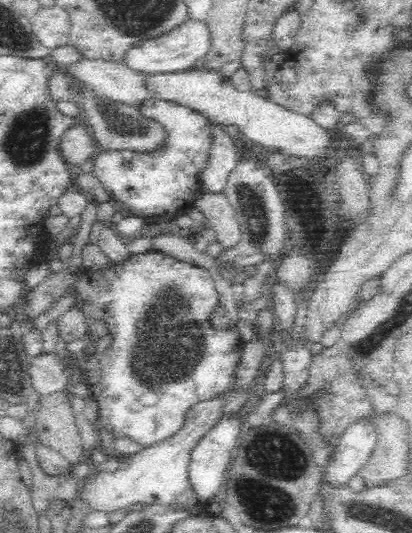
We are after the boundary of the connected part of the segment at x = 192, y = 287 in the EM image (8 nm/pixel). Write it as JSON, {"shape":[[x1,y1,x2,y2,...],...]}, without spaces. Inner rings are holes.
{"shape":[[148,251,141,254,132,254,130,259,126,263,114,264,112,269,106,271,90,271,83,270,79,274,79,279,74,279,73,276,66,273,64,270,57,274,50,274,42,282,40,282,31,293,28,294,26,300,25,310,21,310,19,313,19,319,23,316,39,316,46,309,48,309,52,302,54,302,59,295,66,290,69,286,75,285,76,303,83,306,83,310,90,315,90,319,95,321,96,318,102,318,107,323,107,329,111,329,115,336,113,342,106,348,100,362,100,379,96,385,96,389,93,389,93,399,98,402,98,418,97,421,104,427,104,431,112,434,116,437,128,437,138,443,144,448,150,447,158,441,167,440,172,436,175,436,184,425,187,424,187,413,192,410,195,405,202,404,205,401,216,400,216,403,220,404,220,409,217,410,217,421,220,420,238,420,245,418,245,411,250,405,250,397,252,394,250,391,246,391,242,385,239,385,239,365,241,357,244,353,244,345,240,345,240,332,238,327,232,325,228,327,231,330,212,329,208,319,212,317,214,311,220,309,220,297,219,290,216,289,216,282,212,280,210,273,204,268,200,268,198,265,193,265,188,262,179,261,178,259,162,254,160,251]]}

